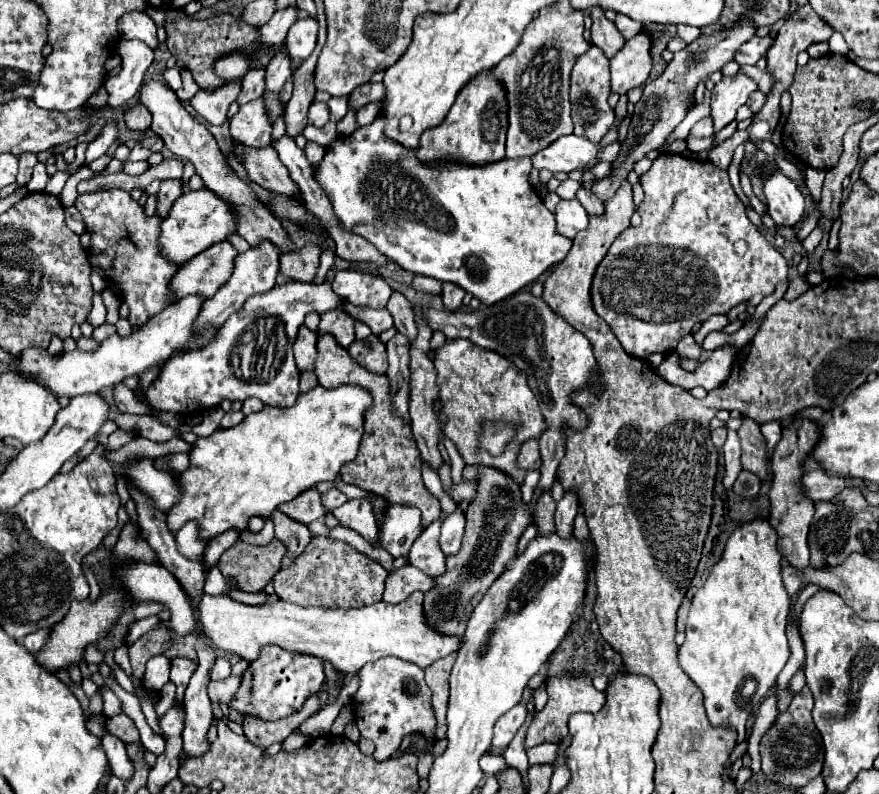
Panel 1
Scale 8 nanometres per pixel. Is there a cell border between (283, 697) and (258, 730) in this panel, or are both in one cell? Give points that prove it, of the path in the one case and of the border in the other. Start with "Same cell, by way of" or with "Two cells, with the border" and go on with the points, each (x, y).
Two cells, with the border (243, 716), (251, 715), (264, 721), (279, 721), (289, 717), (296, 711), (300, 711), (310, 695), (320, 693)

